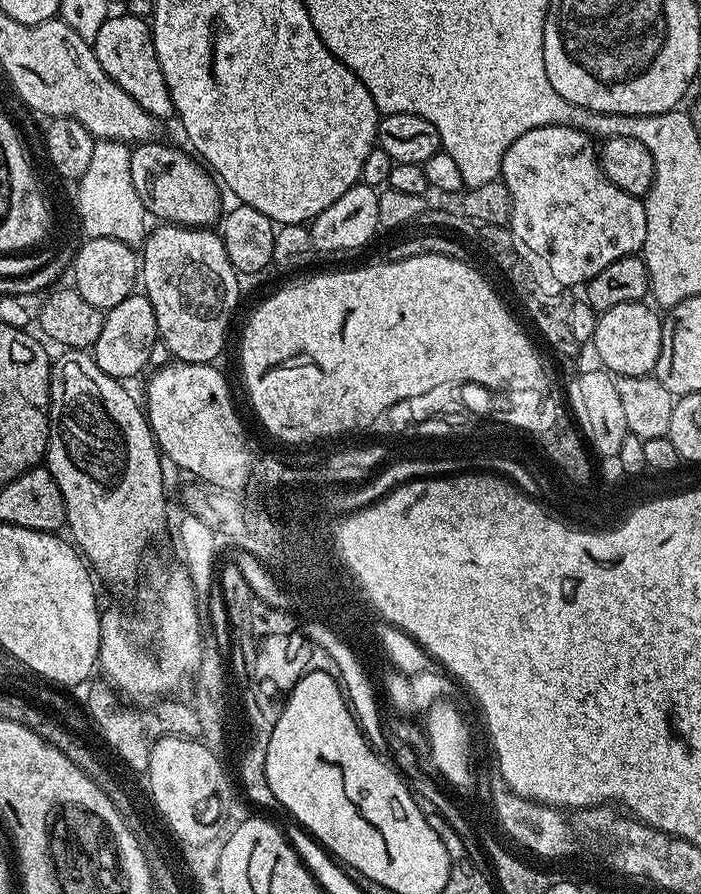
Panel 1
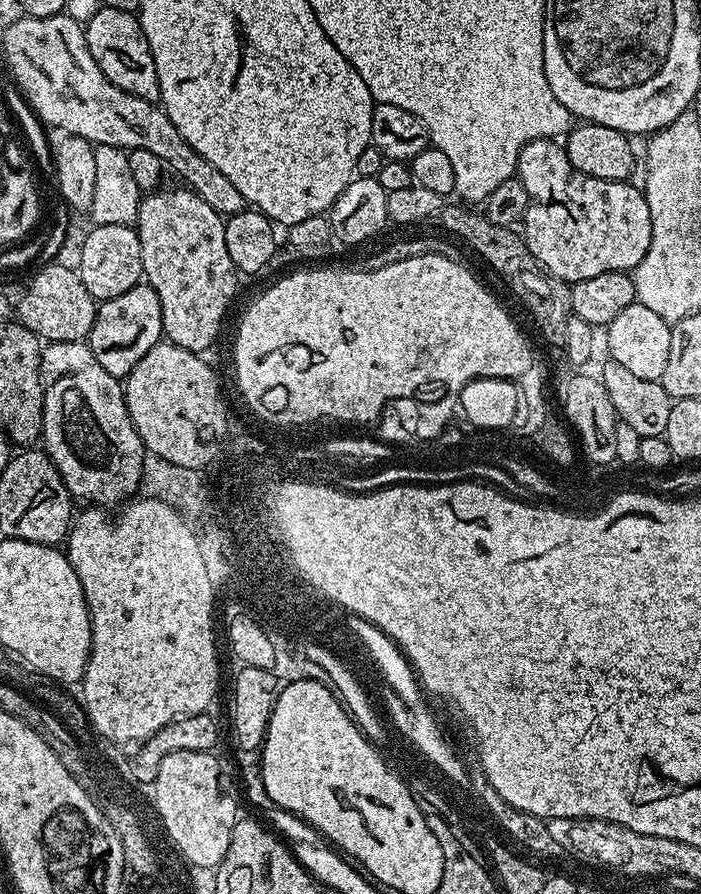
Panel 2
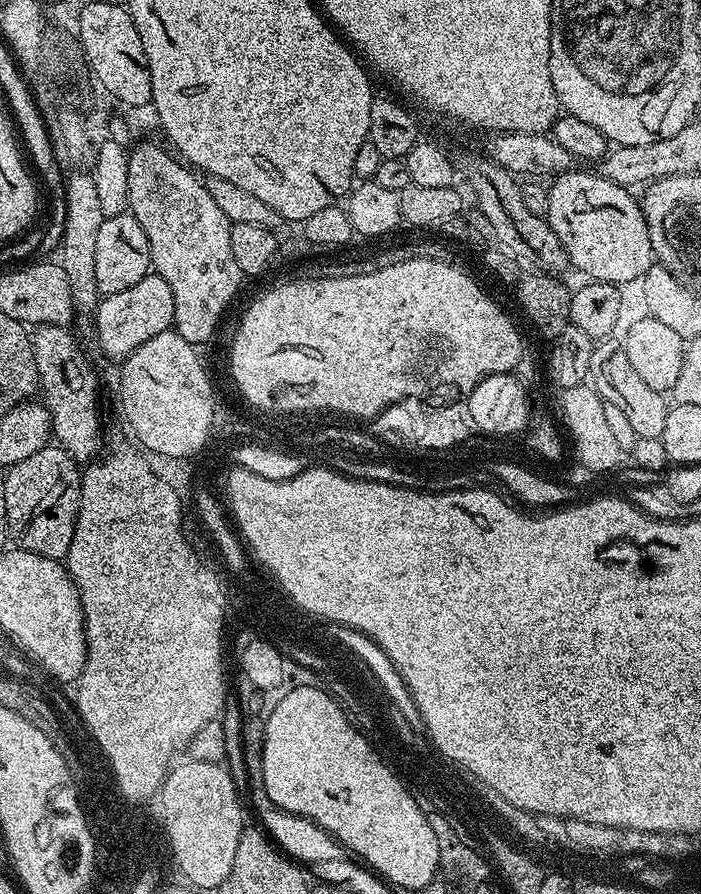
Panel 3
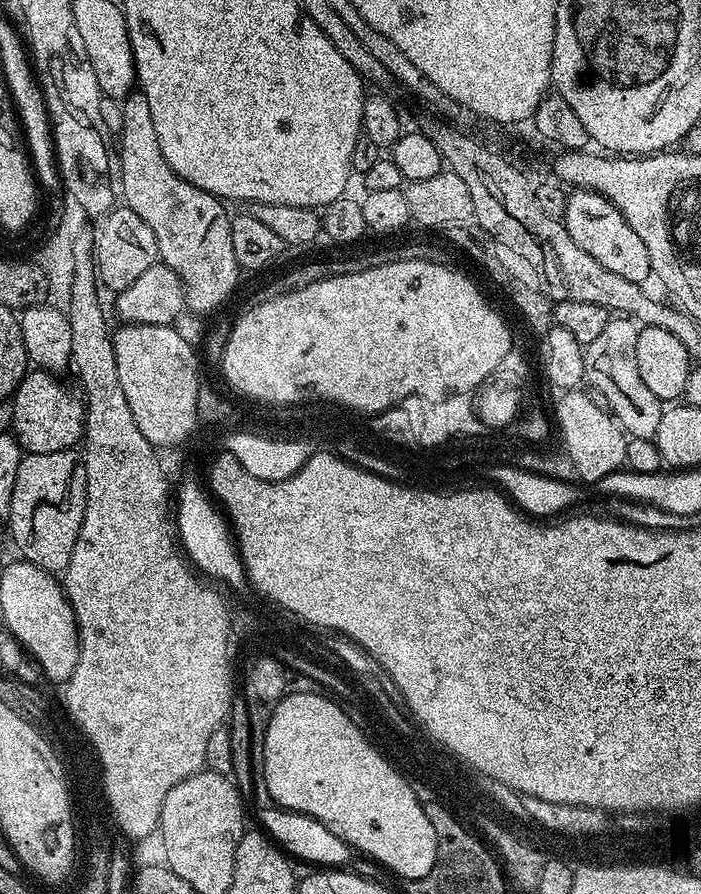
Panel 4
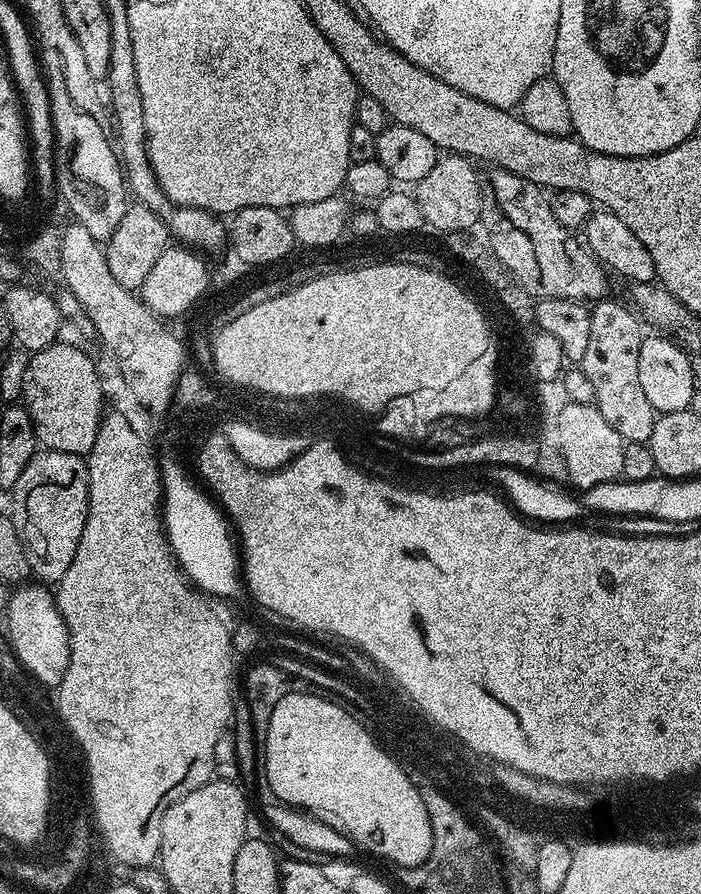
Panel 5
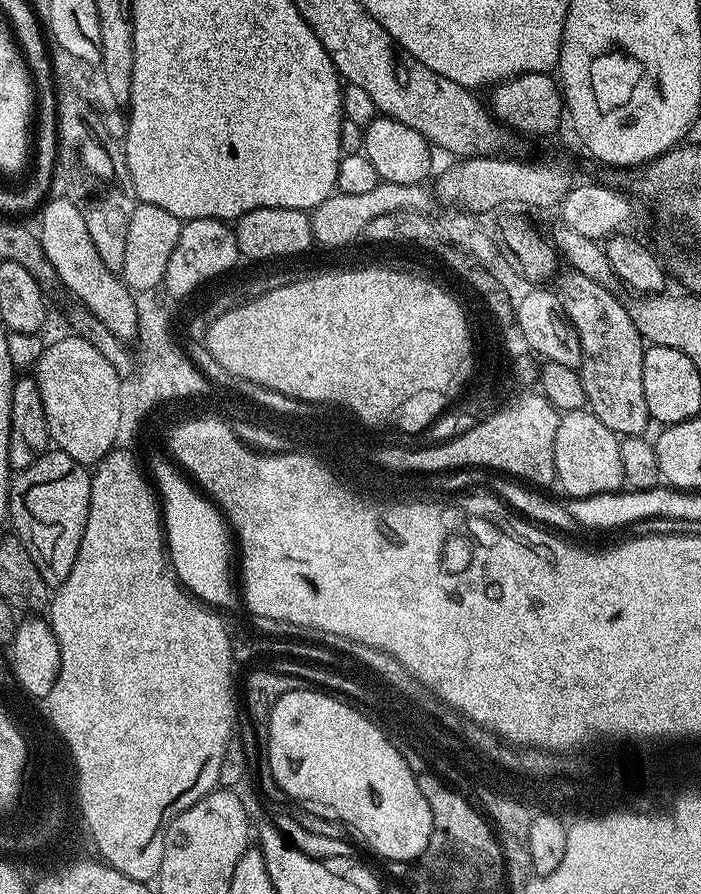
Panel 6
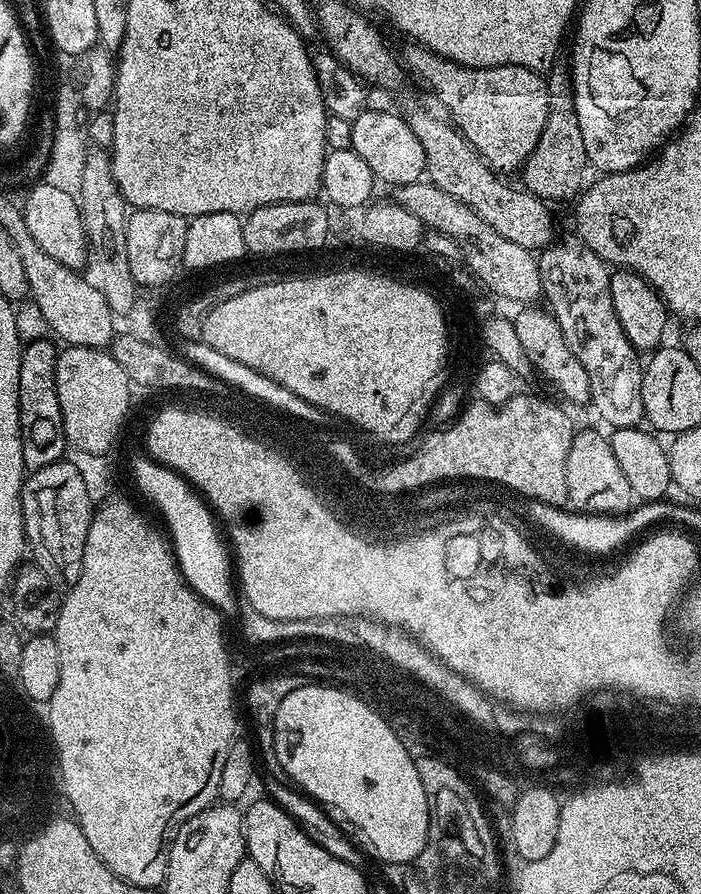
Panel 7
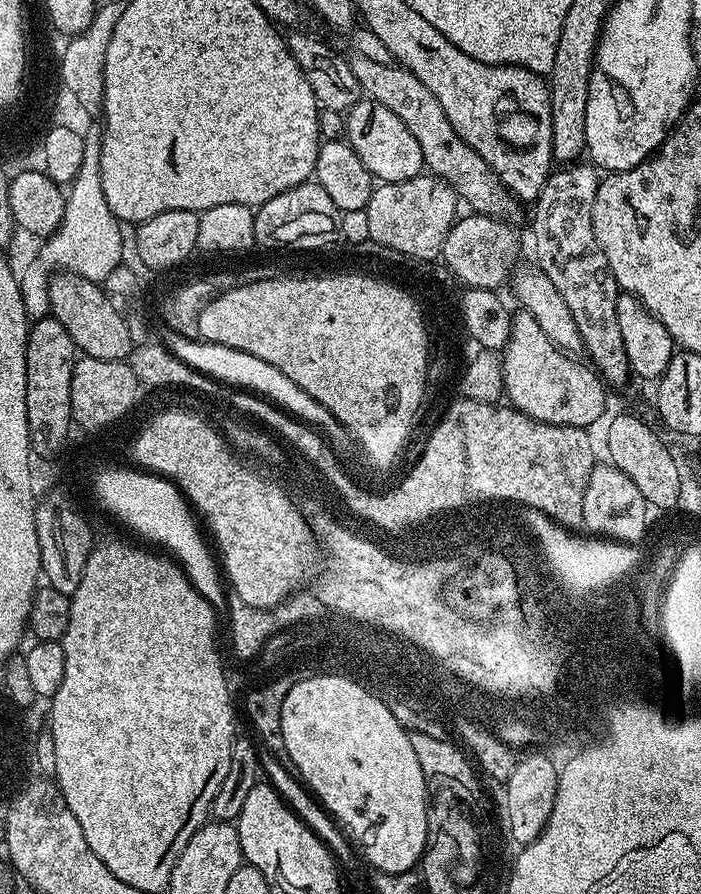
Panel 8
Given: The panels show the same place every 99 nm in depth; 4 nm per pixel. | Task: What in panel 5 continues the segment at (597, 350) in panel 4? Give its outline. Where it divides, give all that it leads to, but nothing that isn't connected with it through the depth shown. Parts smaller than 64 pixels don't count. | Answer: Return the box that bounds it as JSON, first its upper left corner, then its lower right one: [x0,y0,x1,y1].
[582,299,658,444]

